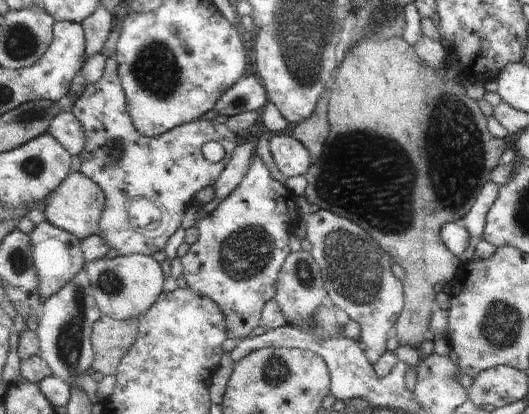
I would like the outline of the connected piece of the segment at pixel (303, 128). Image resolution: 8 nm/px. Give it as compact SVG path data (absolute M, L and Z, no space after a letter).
M329 94L321 98L315 113L309 119L297 124L292 130L292 136L296 137L313 156L315 163L323 153L328 135L332 130L329 121Z

